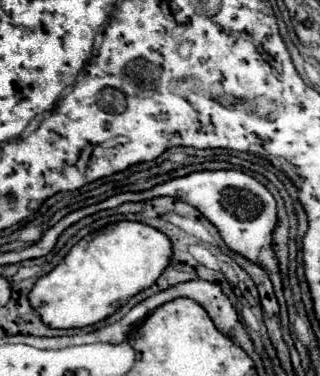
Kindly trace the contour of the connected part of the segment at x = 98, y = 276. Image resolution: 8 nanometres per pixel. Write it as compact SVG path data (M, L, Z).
M123 220L79 240L61 260L61 264L57 264L49 274L41 276L35 282L35 288L31 290L31 306L39 312L43 324L47 324L49 328L91 326L115 314L131 296L149 288L163 274L163 268L167 268L169 260L171 260L171 242L163 232L141 222Z

